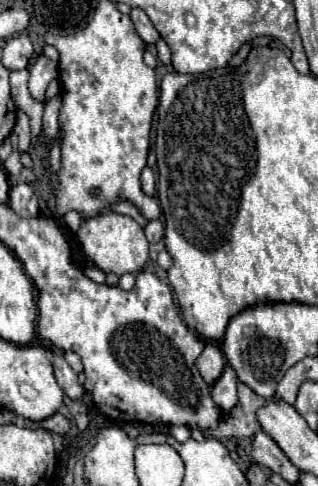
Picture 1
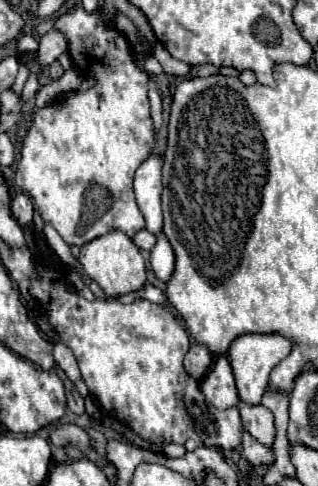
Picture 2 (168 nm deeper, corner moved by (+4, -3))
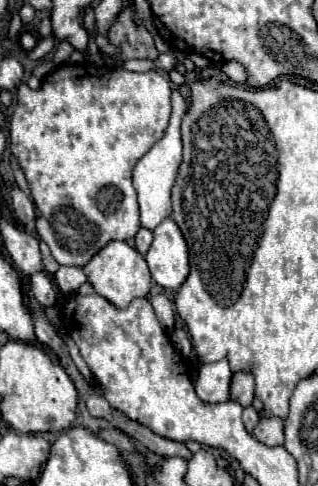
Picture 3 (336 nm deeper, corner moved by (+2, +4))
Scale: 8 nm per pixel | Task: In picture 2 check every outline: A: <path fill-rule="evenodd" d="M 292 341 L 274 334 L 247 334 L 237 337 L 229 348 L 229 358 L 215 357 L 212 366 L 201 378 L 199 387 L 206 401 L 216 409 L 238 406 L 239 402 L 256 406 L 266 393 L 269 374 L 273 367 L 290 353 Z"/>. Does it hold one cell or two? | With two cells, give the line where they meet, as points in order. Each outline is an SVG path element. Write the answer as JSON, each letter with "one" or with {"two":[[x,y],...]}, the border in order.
{"A":{"two":[[228,358],[227,360],[232,370],[235,388],[240,401]]}}

